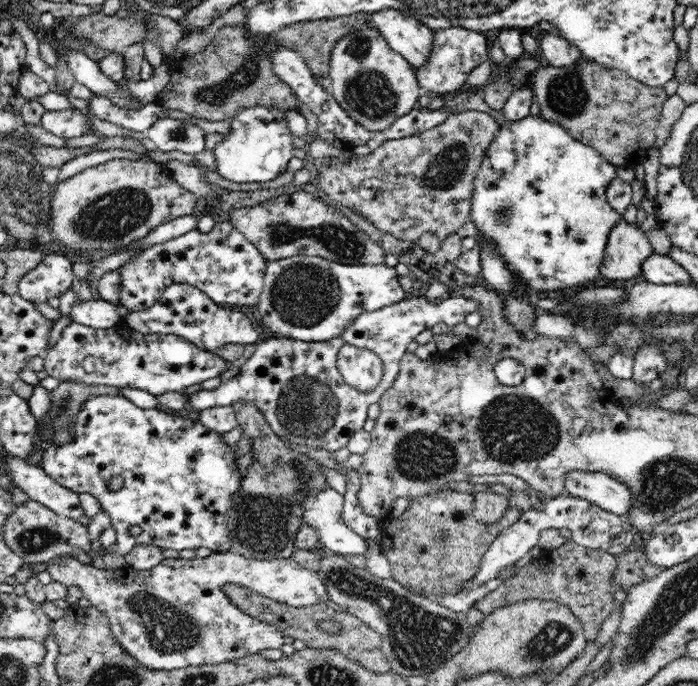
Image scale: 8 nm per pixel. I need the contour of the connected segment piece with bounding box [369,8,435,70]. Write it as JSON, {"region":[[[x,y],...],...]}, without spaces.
{"region":[[[388,8],[370,14],[369,24],[380,32],[392,50],[408,61],[412,69],[420,69],[429,62],[435,31],[417,18]]]}

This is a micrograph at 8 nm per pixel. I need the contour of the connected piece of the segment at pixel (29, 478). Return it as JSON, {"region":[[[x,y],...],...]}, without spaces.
{"region":[[[15,456],[4,460],[7,475],[28,494],[29,500],[35,500],[55,514],[76,521],[86,515],[78,493],[58,484],[41,466],[32,465]]]}

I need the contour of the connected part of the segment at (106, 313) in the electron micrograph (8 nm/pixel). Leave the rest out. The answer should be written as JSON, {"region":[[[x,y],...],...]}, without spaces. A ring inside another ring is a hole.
{"region":[[[102,299],[76,300],[71,311],[68,316],[72,322],[83,324],[84,326],[112,328],[123,325],[117,306]]]}

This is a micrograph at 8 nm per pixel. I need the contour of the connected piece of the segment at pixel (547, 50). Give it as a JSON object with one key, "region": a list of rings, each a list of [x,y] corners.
{"region":[[[557,32],[544,36],[540,44],[543,63],[550,66],[568,67],[584,58],[578,47],[568,43]]]}

